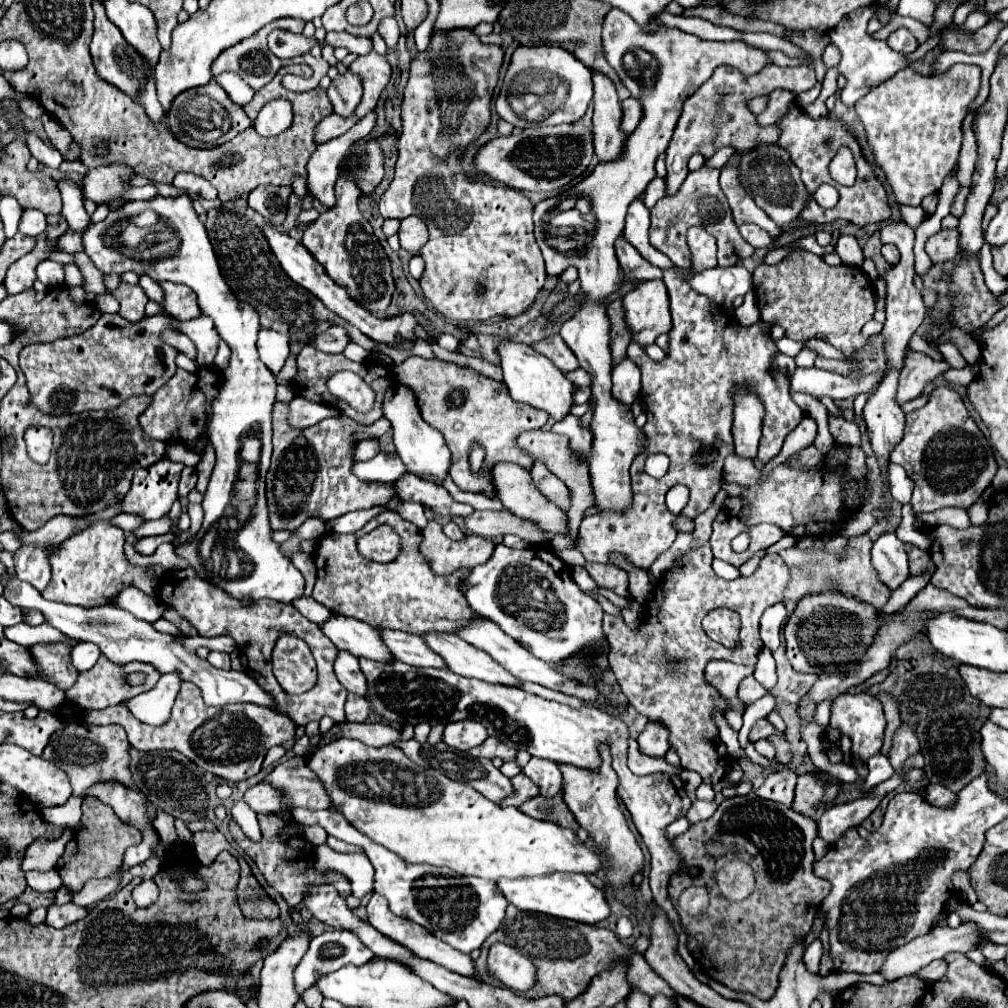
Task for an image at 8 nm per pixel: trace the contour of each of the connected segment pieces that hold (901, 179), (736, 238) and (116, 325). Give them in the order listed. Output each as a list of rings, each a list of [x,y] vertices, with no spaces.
[[[953,64],[947,72],[921,76],[905,70],[873,88],[857,100],[855,110],[865,124],[875,162],[885,170],[899,204],[919,206],[929,194],[937,194],[961,150],[961,122],[979,92],[981,70],[977,66]]]
[[[701,166],[695,172],[689,172],[689,176],[685,178],[681,192],[677,192],[677,196],[663,196],[655,206],[653,206],[653,222],[649,228],[649,238],[651,244],[663,252],[667,258],[671,258],[671,262],[679,268],[689,268],[691,264],[691,256],[689,256],[689,248],[685,244],[685,232],[691,226],[701,226],[705,228],[711,236],[717,238],[717,258],[719,258],[719,266],[735,266],[739,260],[745,260],[747,256],[751,256],[755,252],[755,248],[751,244],[747,244],[735,222],[733,222],[733,214],[731,208],[727,204],[727,198],[719,186],[719,172],[717,168],[709,168],[709,166]]]
[[[103,314],[99,322],[83,334],[55,340],[49,344],[29,344],[19,356],[19,366],[27,378],[27,388],[33,404],[41,412],[71,414],[83,410],[117,408],[117,404],[121,404],[129,396],[139,396],[139,394],[153,396],[177,370],[175,366],[177,350],[161,340],[163,330],[171,330],[169,318],[165,314],[145,318],[139,324],[131,324],[119,314]]]

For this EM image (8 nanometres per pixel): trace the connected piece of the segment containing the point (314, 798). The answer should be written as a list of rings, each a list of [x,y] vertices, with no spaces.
[[[293,756],[287,762],[279,764],[265,782],[273,784],[275,788],[285,790],[285,800],[289,808],[309,808],[309,810],[329,810],[331,798],[317,778],[313,770],[307,768],[301,756]]]

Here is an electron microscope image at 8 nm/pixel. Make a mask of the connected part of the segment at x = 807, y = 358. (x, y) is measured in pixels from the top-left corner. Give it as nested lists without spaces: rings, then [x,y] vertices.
[[[803,348],[801,354],[795,358],[795,362],[797,362],[797,366],[805,366],[805,368],[809,368],[809,366],[813,366],[815,358],[817,358],[817,352],[815,352],[815,350]]]

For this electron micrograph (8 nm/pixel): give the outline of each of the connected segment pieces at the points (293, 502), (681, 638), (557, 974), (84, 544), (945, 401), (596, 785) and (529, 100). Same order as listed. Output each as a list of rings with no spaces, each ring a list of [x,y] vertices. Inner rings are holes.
[[[277,402],[273,408],[273,460],[267,472],[267,506],[273,530],[297,530],[311,516],[329,522],[347,512],[385,506],[397,496],[393,484],[365,482],[351,472],[355,444],[362,439],[380,438],[387,432],[389,422],[385,418],[365,426],[341,412],[341,416],[297,430],[287,424],[287,412],[285,402]]]
[[[709,542],[691,548],[663,574],[652,602],[643,608],[643,622],[637,628],[629,628],[621,616],[605,614],[603,632],[611,640],[611,670],[629,704],[669,730],[669,748],[679,754],[683,768],[699,772],[707,784],[717,784],[727,774],[731,758],[719,738],[713,712],[717,710],[725,714],[727,702],[711,684],[707,684],[705,666],[711,660],[729,660],[735,664],[757,662],[757,654],[763,648],[759,620],[769,606],[781,602],[789,570],[777,553],[767,553],[751,576],[729,582],[713,572],[711,562],[713,554]],[[717,608],[731,608],[741,616],[737,648],[725,648],[703,632],[701,620]]]
[[[513,904],[507,906],[507,914],[505,914],[505,920],[501,922],[501,926],[481,946],[481,956],[475,962],[477,972],[481,976],[487,976],[487,952],[495,942],[513,946],[519,954],[523,954],[525,958],[529,958],[535,964],[535,968],[537,968],[535,986],[531,990],[527,990],[525,996],[537,998],[537,996],[559,994],[559,996],[565,996],[565,1002],[583,994],[587,990],[591,978],[597,976],[599,972],[611,968],[615,958],[629,954],[629,946],[623,946],[619,942],[619,938],[607,928],[575,924],[571,920],[557,920],[553,916],[535,914],[535,912],[521,912]]]
[[[93,522],[87,530],[75,532],[65,540],[51,556],[53,578],[49,586],[41,592],[45,600],[55,600],[63,604],[77,604],[83,608],[97,608],[109,604],[123,588],[135,586],[143,594],[159,598],[159,580],[151,578],[145,568],[133,566],[125,556],[125,534],[119,528],[113,528],[111,522]]]
[[[949,384],[935,388],[931,400],[923,408],[907,414],[905,436],[893,450],[891,462],[903,466],[907,476],[913,478],[915,490],[911,506],[919,512],[969,508],[997,472],[997,462],[987,438],[969,416],[959,392]]]
[[[601,746],[601,770],[599,774],[593,772],[585,772],[579,768],[569,768],[569,766],[561,766],[563,772],[563,792],[565,792],[565,804],[569,806],[569,810],[575,814],[577,822],[581,824],[581,828],[585,828],[589,832],[589,836],[595,840],[595,844],[599,846],[601,856],[605,856],[605,860],[609,860],[607,868],[609,868],[609,884],[619,890],[625,888],[627,884],[631,884],[633,876],[643,868],[643,852],[633,836],[633,832],[629,830],[625,816],[619,808],[617,802],[617,774],[613,774],[611,770],[611,756],[609,756],[609,748]]]
[[[517,48],[511,58],[501,94],[495,100],[497,114],[505,122],[511,122],[517,130],[527,128],[531,122],[537,122],[539,126],[577,122],[587,112],[593,98],[591,76],[591,70],[563,48]],[[537,110],[539,114],[531,114]]]

